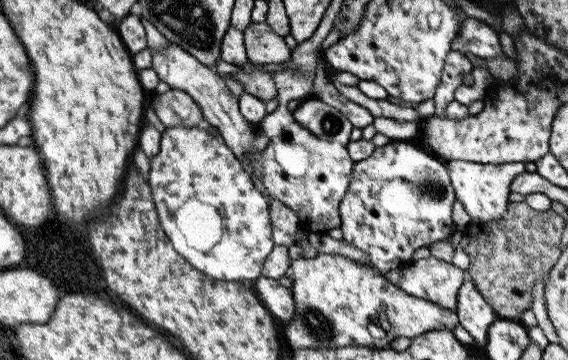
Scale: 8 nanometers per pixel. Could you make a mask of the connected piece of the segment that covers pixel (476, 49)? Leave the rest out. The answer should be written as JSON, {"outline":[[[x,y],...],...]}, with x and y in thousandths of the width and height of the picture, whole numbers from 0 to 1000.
{"outline":[[[820,47],[810,100],[796,117],[796,142],[827,144],[845,161],[870,161],[877,153],[891,153],[880,131],[879,92],[868,83],[852,58]]]}

